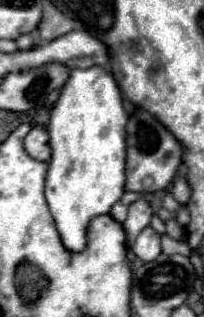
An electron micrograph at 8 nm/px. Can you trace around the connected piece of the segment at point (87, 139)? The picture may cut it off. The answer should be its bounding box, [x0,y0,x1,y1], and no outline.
[45,65,129,251]

